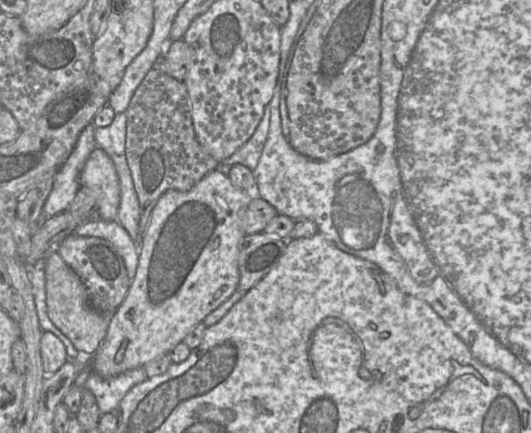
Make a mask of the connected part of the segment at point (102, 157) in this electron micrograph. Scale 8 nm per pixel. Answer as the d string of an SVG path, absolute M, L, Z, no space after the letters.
M96 147L91 152L81 170L79 176L79 183L80 187L87 187L95 193L98 217L101 220L104 221L118 220L118 210L120 204L119 178L113 161L106 154L104 150Z

